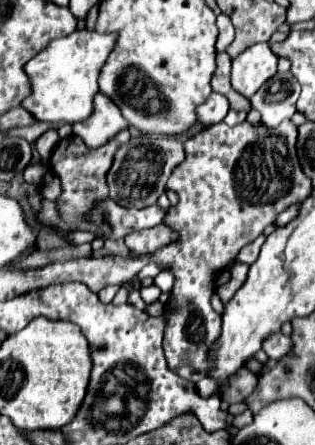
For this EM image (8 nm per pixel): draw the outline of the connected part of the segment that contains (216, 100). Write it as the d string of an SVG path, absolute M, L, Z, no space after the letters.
M211 93L211 97L197 107L197 115L199 115L199 123L203 125L215 125L221 123L225 119L229 111L229 101L225 95L221 93Z

